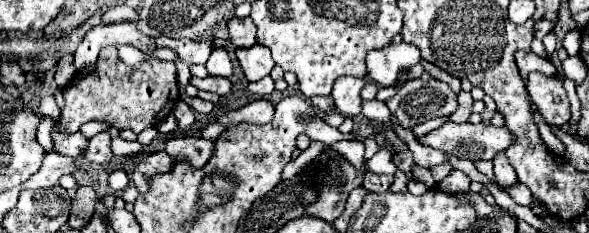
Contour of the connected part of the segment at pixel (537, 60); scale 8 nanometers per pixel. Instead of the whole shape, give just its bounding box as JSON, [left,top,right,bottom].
[516,51,556,79]

